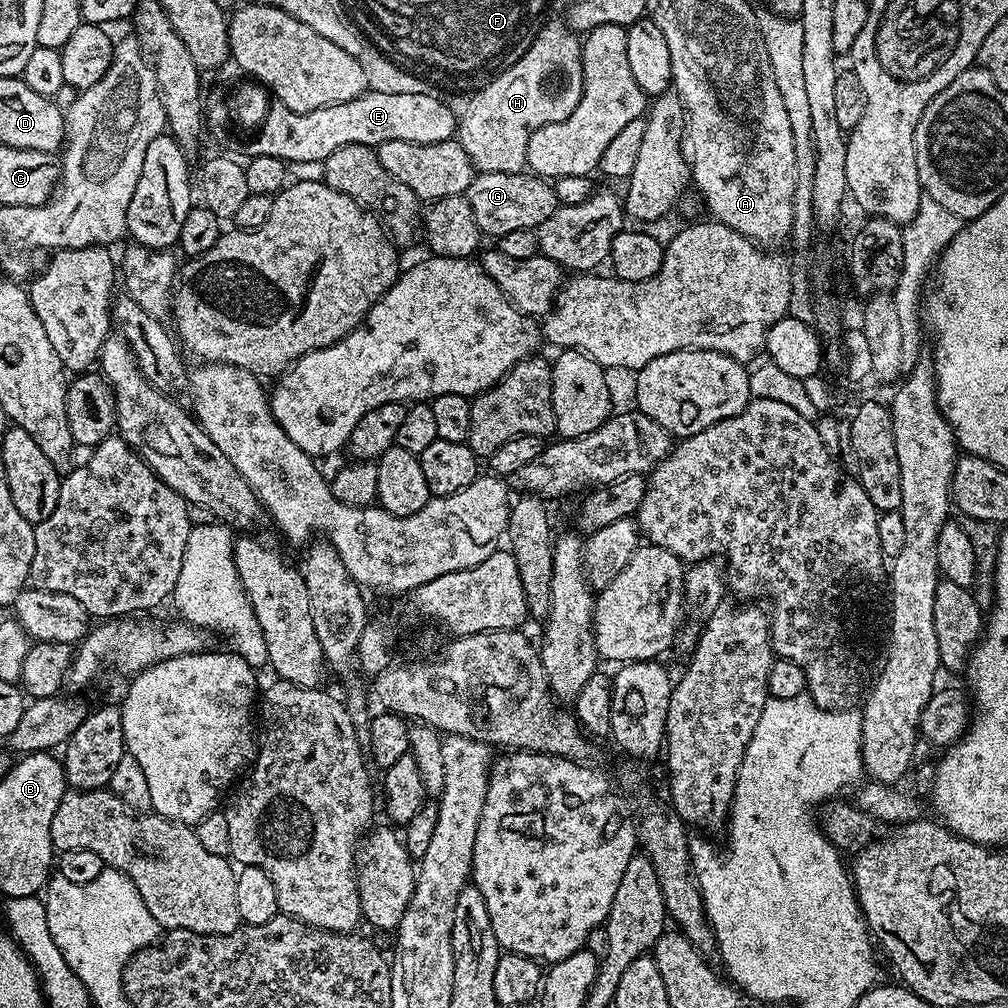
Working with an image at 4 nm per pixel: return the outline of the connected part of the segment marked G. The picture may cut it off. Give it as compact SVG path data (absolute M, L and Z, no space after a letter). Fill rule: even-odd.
M527 170L510 174L477 172L467 190L470 210L474 210L474 220L478 222L485 237L499 238L510 234L510 230L536 229L546 222L558 207L555 187L545 177Z

